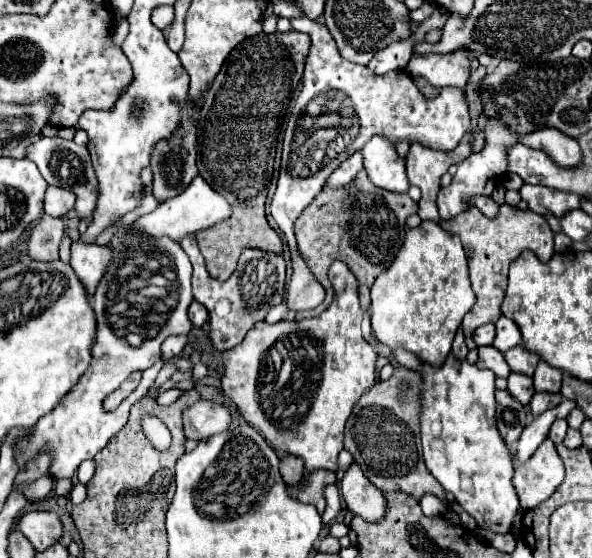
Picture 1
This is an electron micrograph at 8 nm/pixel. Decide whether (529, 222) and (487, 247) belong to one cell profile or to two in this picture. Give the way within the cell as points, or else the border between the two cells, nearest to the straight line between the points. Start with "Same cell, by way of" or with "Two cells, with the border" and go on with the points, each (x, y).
Same cell, by way of (491, 243)

